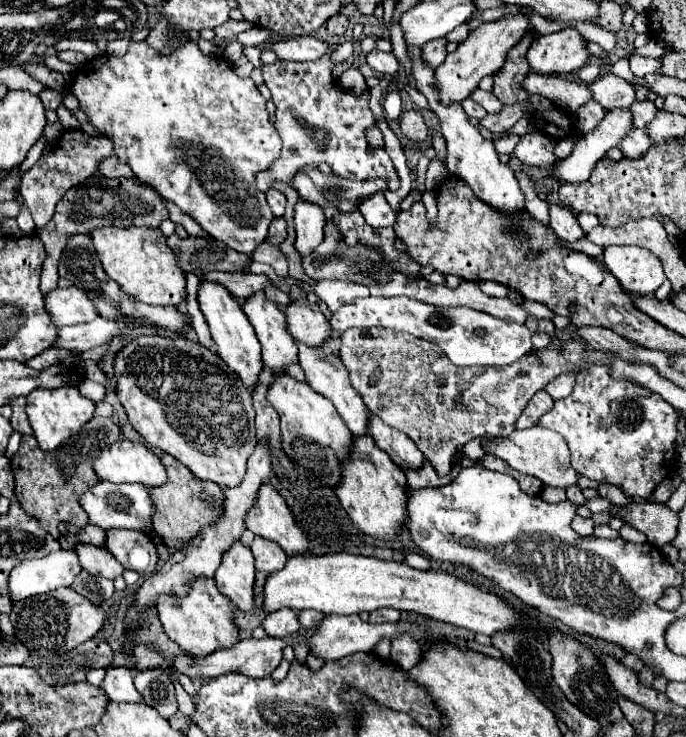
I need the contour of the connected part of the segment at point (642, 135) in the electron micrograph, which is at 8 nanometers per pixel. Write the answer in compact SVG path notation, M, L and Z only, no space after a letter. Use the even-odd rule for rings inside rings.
M632 129L632 133L618 145L624 151L624 157L630 159L640 159L652 145L654 141L650 139L650 135L644 129Z

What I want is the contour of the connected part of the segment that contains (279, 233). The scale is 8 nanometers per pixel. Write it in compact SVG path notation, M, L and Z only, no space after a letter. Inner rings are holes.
M276 217L268 229L268 237L266 237L266 243L268 245L274 245L274 247L280 247L280 243L286 239L286 221L284 217Z

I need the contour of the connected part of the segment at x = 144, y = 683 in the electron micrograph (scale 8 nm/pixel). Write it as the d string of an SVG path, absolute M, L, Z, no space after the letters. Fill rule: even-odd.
M162 667L144 671L144 673L136 673L134 685L136 685L138 693L142 695L144 703L154 707L164 719L170 719L178 711L176 693L174 693L170 675L164 673Z

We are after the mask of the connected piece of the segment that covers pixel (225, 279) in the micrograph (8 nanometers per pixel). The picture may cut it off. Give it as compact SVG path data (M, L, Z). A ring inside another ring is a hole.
M206 273L200 277L200 281L210 281L210 283L220 283L224 285L236 299L246 299L252 293L264 289L268 285L266 275L256 275L256 273Z

